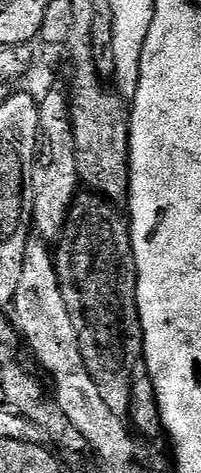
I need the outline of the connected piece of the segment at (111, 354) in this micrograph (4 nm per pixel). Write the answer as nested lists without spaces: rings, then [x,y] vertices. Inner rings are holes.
[[[84,190],[77,195],[72,202],[72,209],[68,212],[68,219],[64,221],[64,232],[61,234],[58,243],[54,248],[54,259],[56,261],[56,273],[58,274],[58,286],[62,294],[62,302],[66,302],[66,310],[70,314],[70,322],[74,322],[74,330],[78,334],[78,342],[82,350],[82,358],[90,378],[101,391],[101,396],[110,410],[120,417],[127,417],[130,398],[132,397],[132,375],[135,374],[138,365],[144,355],[144,331],[140,325],[140,315],[138,314],[138,302],[136,301],[136,263],[134,262],[134,250],[132,249],[132,229],[130,221],[123,211],[120,212],[113,201],[91,191]]]

